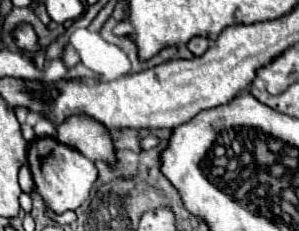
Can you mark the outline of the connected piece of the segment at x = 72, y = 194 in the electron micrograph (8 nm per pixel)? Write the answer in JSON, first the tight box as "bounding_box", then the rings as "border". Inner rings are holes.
{"bounding_box":[28,137,98,215],"border":[[[38,137],[30,141],[28,167],[34,179],[34,191],[42,197],[44,205],[56,215],[64,211],[76,211],[80,205],[84,205],[92,191],[92,185],[98,179],[98,169],[94,161],[86,159],[78,149],[60,143],[54,137]]]}

